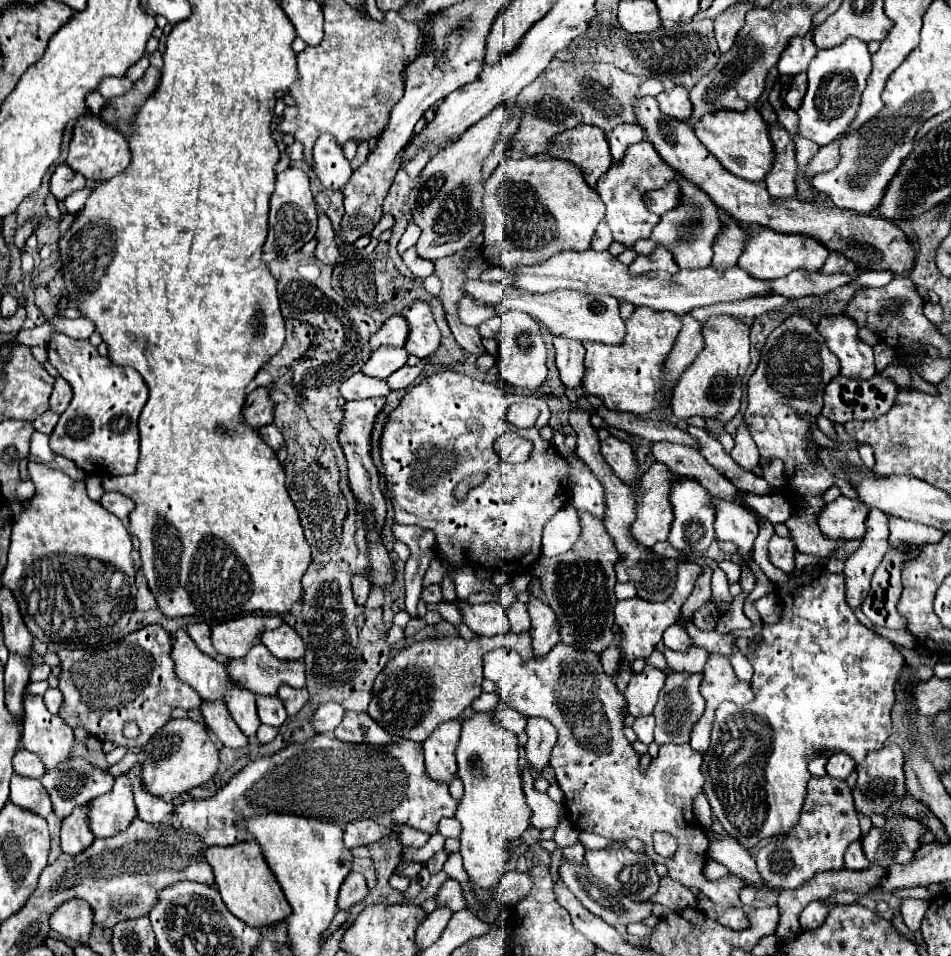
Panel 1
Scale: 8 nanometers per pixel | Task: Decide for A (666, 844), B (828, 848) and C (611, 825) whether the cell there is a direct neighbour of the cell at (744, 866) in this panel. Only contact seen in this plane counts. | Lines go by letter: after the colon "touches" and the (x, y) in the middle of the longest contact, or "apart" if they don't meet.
A: apart
B: touches (757, 867)
C: touches (740, 878)

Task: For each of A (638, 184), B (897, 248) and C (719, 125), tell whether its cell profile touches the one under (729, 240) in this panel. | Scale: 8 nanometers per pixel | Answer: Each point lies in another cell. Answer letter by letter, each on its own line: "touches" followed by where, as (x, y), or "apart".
A: apart
B: touches (732, 216)
C: apart

